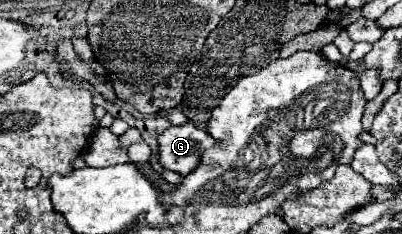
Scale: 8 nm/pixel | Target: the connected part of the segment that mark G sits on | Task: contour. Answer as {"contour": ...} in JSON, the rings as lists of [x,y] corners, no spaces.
{"contour":[[[193,122],[181,126],[169,126],[163,134],[157,136],[157,160],[165,170],[173,170],[181,176],[187,176],[191,168],[199,164],[201,152],[215,146],[215,140],[201,128],[195,128]]]}

